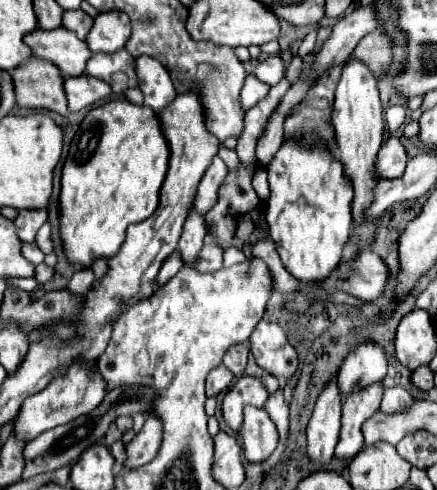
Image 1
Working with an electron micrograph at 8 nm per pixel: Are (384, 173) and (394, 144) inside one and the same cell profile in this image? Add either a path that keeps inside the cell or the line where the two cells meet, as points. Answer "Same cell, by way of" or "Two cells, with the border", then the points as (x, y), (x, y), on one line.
Same cell, by way of (389, 159)

